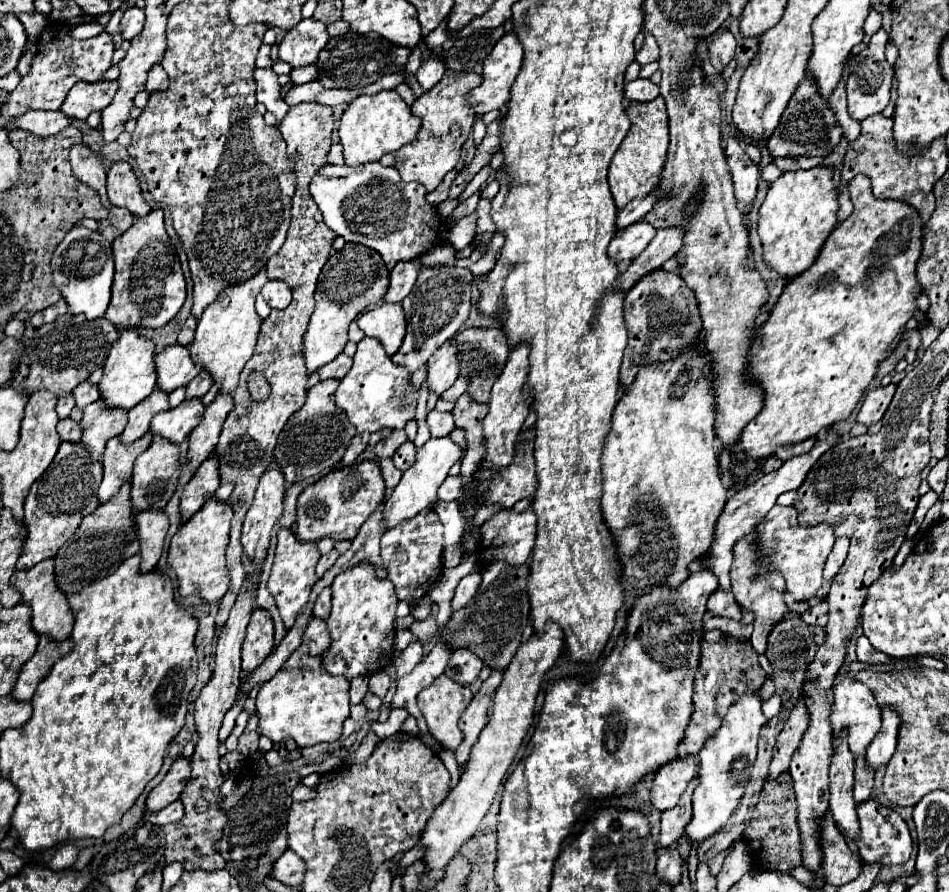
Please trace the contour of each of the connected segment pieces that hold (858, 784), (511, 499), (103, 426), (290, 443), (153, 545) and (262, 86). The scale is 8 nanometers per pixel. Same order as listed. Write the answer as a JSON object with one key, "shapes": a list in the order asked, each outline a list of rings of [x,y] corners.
{"shapes":[[[[861,754],[861,758],[855,764],[855,804],[863,804],[869,800],[871,788],[873,788],[873,774],[865,774],[865,770],[861,770],[861,762],[865,762],[865,754]]],[[[533,430],[521,434],[517,438],[517,458],[513,458],[513,466],[493,482],[493,490],[489,492],[489,502],[499,502],[503,508],[511,508],[517,500],[531,498],[537,488],[535,480],[535,462],[533,462]]],[[[93,402],[85,406],[81,418],[81,444],[89,450],[91,458],[101,460],[101,450],[105,448],[107,440],[119,436],[125,428],[127,412],[125,410],[105,410],[101,402]]],[[[321,380],[315,386],[311,386],[307,390],[307,400],[303,408],[289,418],[287,426],[283,428],[283,434],[279,434],[273,458],[279,464],[287,484],[301,482],[313,474],[335,468],[341,462],[349,440],[355,436],[353,424],[349,424],[345,414],[335,406],[337,386],[339,380]]],[[[143,512],[135,516],[137,540],[139,540],[139,556],[141,556],[141,572],[147,574],[155,568],[161,558],[165,534],[169,528],[169,520],[163,512]]],[[[255,68],[255,82],[257,82],[257,102],[261,102],[275,118],[275,128],[281,126],[281,120],[289,112],[289,106],[281,98],[281,86],[277,82],[277,74],[273,70],[261,70]]]]}

